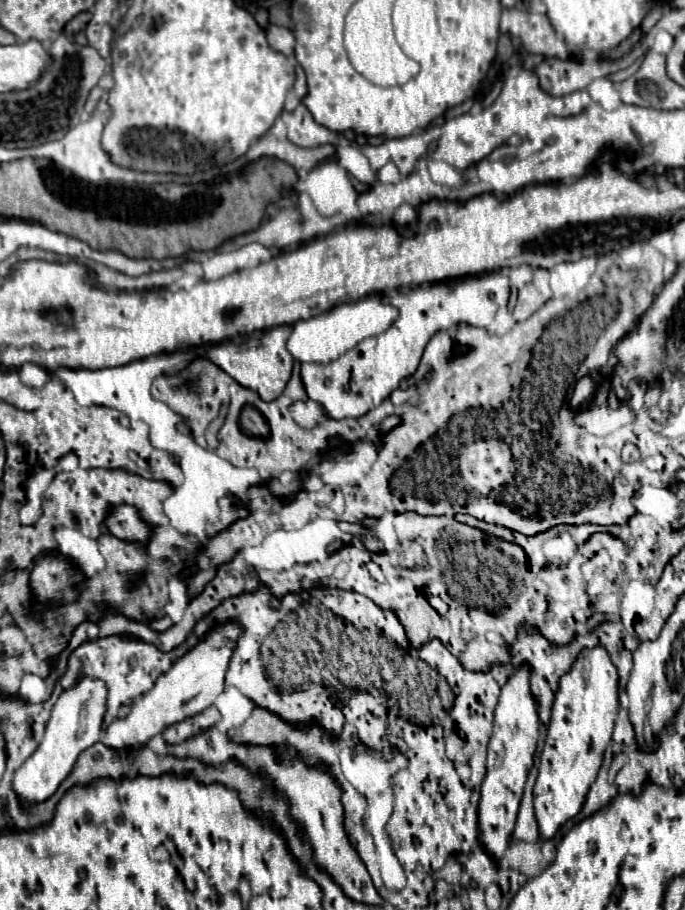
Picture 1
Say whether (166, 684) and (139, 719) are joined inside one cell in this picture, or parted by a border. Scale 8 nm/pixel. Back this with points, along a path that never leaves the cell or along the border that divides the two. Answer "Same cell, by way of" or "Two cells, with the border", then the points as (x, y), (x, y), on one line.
Same cell, by way of (149, 700)

